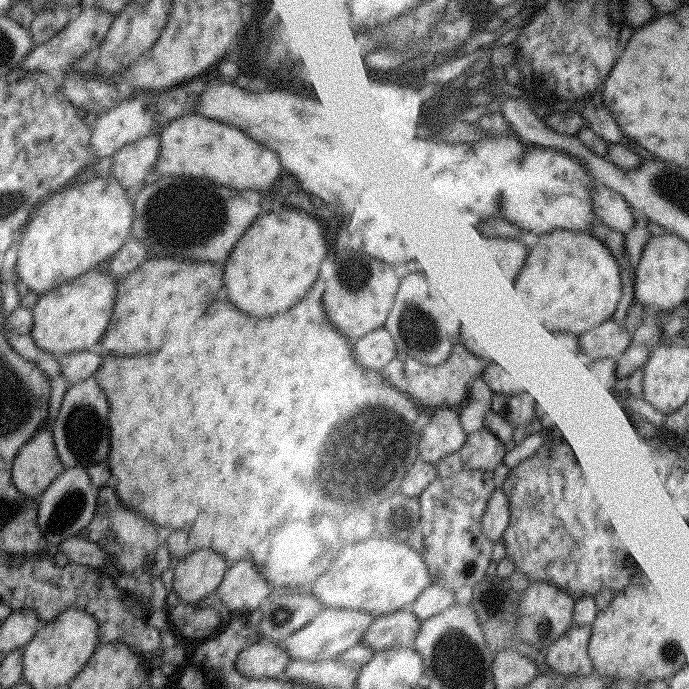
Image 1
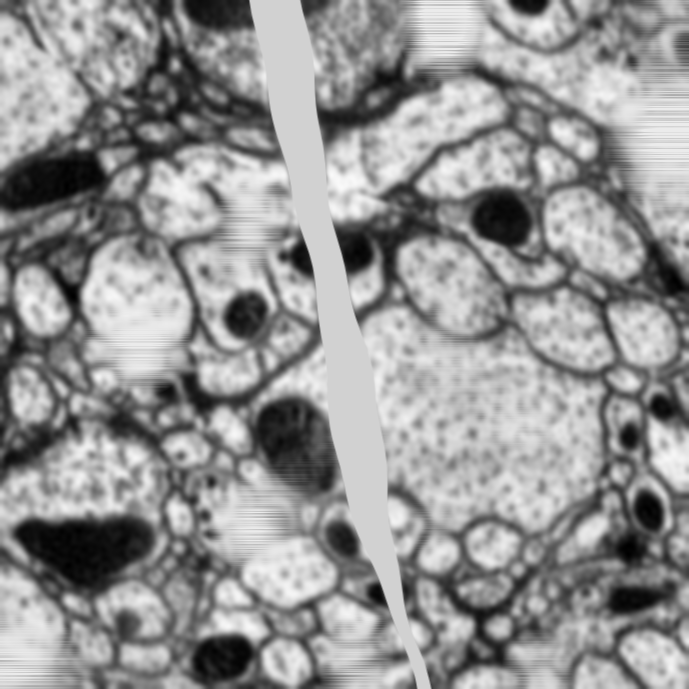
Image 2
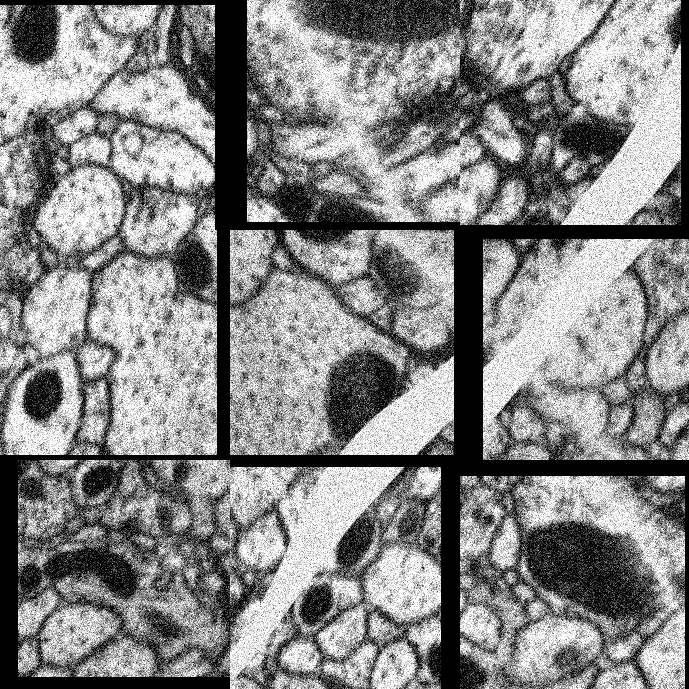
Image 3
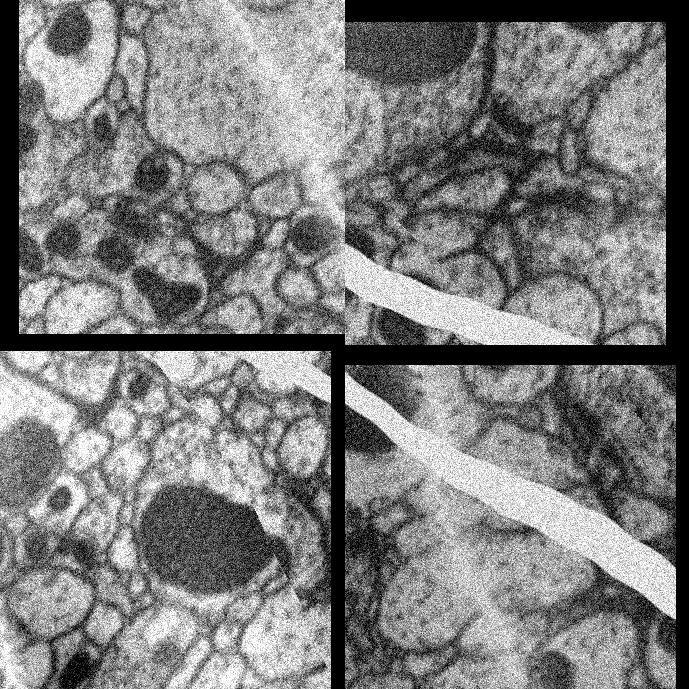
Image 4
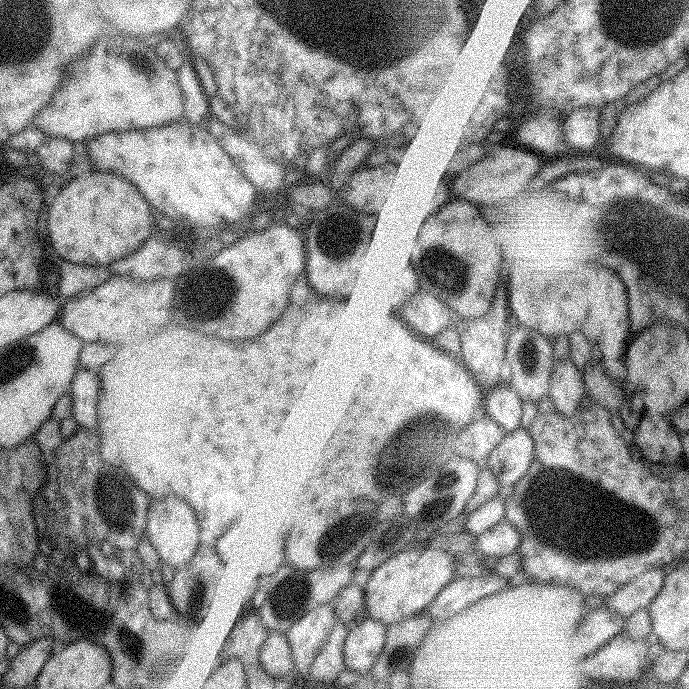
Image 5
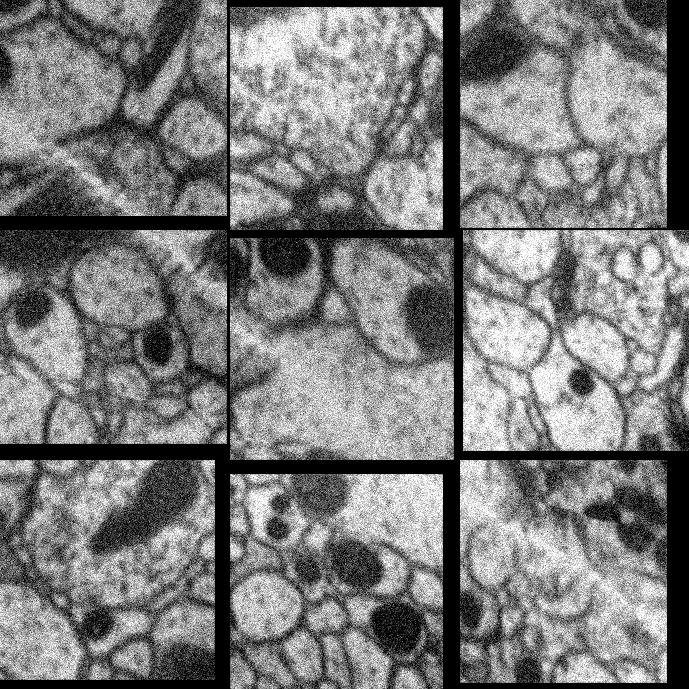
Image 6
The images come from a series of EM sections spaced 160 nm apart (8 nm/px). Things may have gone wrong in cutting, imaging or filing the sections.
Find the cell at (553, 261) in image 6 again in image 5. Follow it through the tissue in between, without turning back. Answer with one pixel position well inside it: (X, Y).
(95, 220)

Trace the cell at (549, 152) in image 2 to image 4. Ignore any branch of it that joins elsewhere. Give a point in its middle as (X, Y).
(417, 536)

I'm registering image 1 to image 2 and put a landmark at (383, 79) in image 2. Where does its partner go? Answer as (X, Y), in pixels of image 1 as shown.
(293, 82)

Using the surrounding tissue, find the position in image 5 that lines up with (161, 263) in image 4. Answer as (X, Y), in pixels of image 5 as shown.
(141, 621)

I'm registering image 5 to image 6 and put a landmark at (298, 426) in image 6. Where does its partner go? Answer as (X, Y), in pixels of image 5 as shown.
(423, 409)

